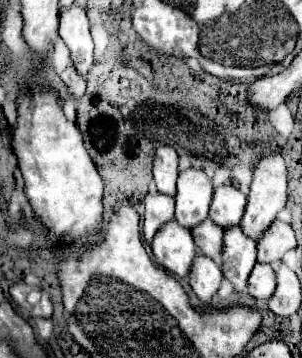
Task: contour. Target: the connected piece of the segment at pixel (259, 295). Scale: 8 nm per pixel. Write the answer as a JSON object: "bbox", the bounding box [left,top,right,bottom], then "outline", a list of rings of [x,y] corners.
{"bbox":[248,263,276,303],"outline":[[[256,263],[250,273],[250,279],[248,279],[248,293],[256,301],[264,303],[274,293],[274,287],[276,287],[276,281],[274,281],[272,267],[268,263]]]}

